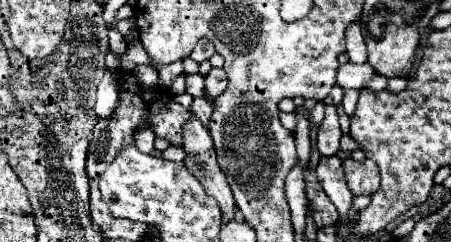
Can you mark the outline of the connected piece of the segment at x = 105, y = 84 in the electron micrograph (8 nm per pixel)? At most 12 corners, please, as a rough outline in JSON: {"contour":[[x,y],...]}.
{"contour":[[108,69],[98,85],[94,111],[112,119],[118,107],[118,83]]}

